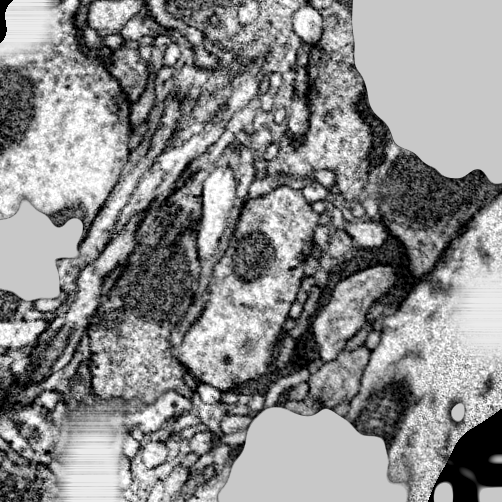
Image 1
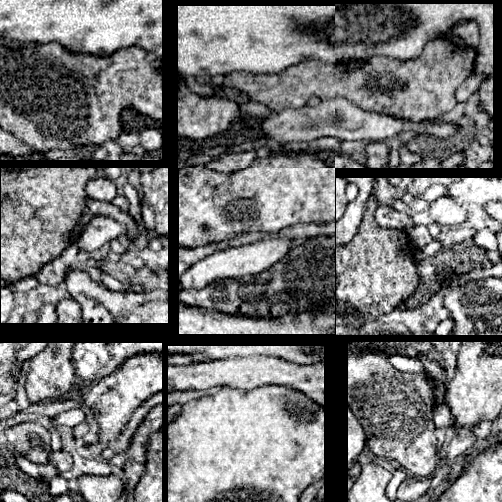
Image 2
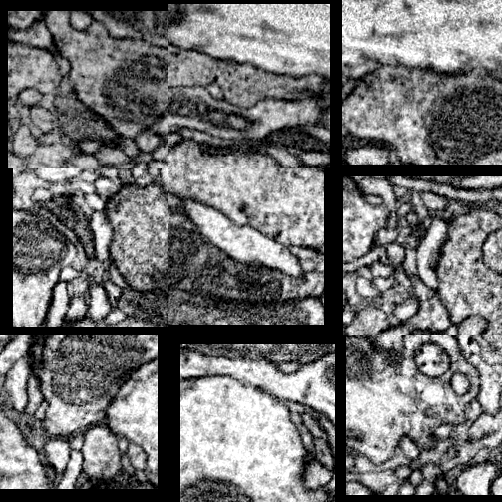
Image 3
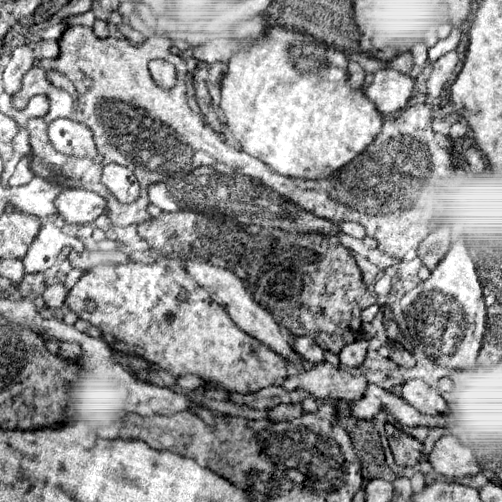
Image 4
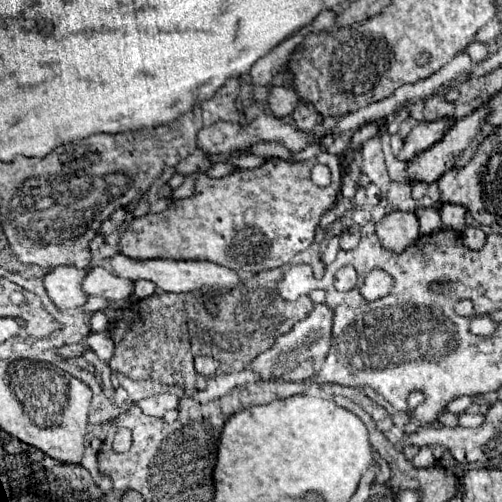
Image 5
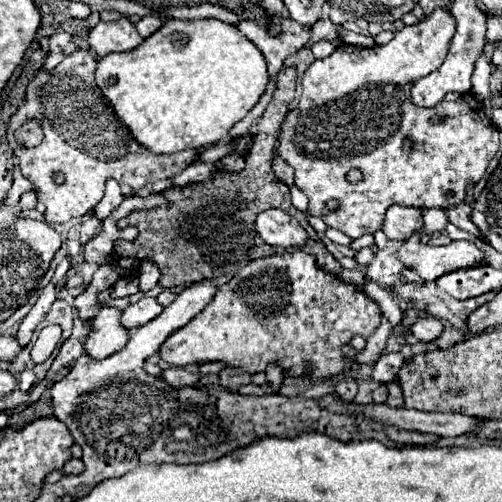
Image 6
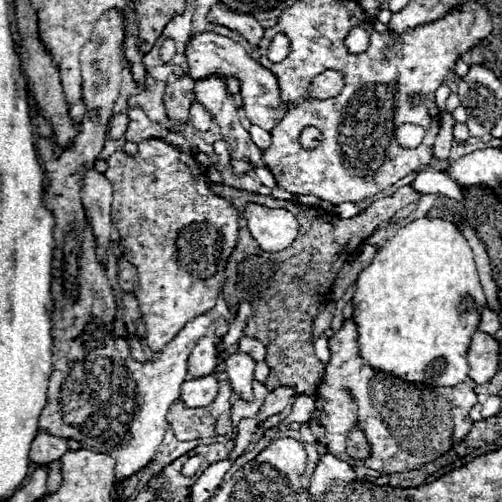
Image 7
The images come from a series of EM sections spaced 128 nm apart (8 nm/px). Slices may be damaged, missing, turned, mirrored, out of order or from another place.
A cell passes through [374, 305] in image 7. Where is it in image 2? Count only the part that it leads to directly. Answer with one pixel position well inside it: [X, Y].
[226, 474]

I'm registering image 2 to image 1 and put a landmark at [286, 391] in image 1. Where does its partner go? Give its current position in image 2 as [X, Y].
[319, 122]

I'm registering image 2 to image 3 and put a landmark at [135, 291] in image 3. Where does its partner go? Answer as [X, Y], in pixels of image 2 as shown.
[371, 327]

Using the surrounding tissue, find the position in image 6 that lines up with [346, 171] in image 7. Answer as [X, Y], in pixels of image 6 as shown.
[316, 146]

